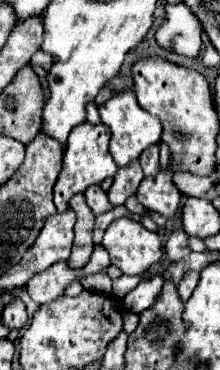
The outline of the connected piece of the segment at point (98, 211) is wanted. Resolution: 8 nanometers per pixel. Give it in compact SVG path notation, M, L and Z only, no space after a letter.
M99 184L89 186L89 188L85 190L85 198L87 198L87 204L89 204L89 208L93 210L95 216L101 216L101 214L113 210L113 206L111 206L109 200L107 200L107 192L105 192Z

